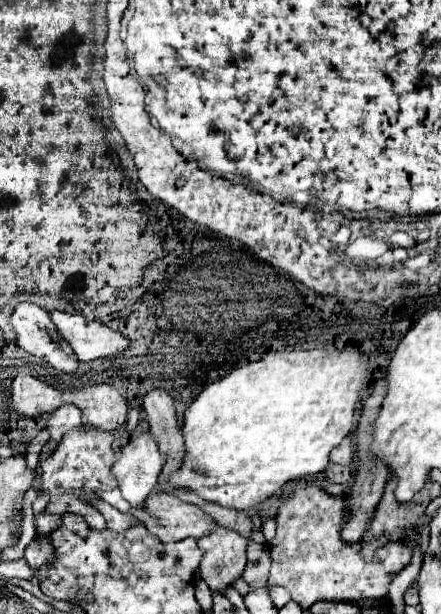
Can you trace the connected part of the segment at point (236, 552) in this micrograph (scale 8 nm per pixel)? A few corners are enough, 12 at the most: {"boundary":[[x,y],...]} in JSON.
{"boundary":[[228,528],[198,540],[212,592],[242,576],[248,540]]}

